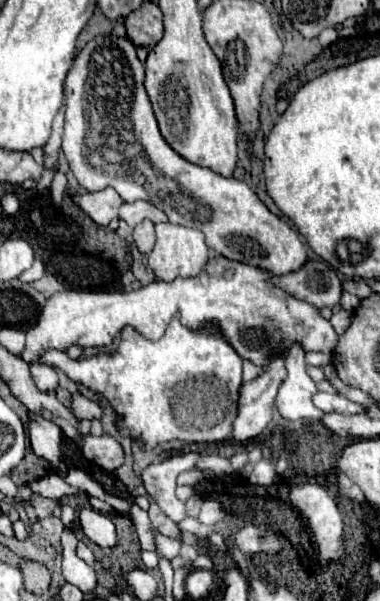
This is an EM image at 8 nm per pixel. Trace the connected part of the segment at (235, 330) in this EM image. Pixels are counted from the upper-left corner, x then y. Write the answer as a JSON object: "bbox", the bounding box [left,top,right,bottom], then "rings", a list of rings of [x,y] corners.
{"bbox":[21,256,337,368],"rings":[[[215,256],[205,264],[199,276],[195,278],[175,278],[171,284],[163,280],[155,280],[139,290],[131,292],[75,292],[75,290],[63,290],[53,294],[47,304],[43,306],[39,314],[39,322],[25,330],[25,348],[21,352],[21,358],[25,362],[37,362],[41,358],[41,352],[45,350],[67,350],[73,344],[85,346],[109,346],[121,330],[129,324],[135,330],[139,330],[149,340],[159,340],[169,324],[169,320],[175,316],[175,312],[181,312],[181,322],[189,328],[201,328],[203,322],[215,322],[221,330],[221,334],[231,342],[231,346],[239,352],[241,358],[253,360],[255,366],[263,368],[269,354],[277,350],[287,350],[293,342],[299,342],[305,350],[331,354],[337,346],[337,332],[331,326],[329,320],[319,316],[319,310],[303,300],[293,298],[291,294],[283,292],[281,288],[267,282],[267,274],[255,266],[233,262],[223,256]]]}

